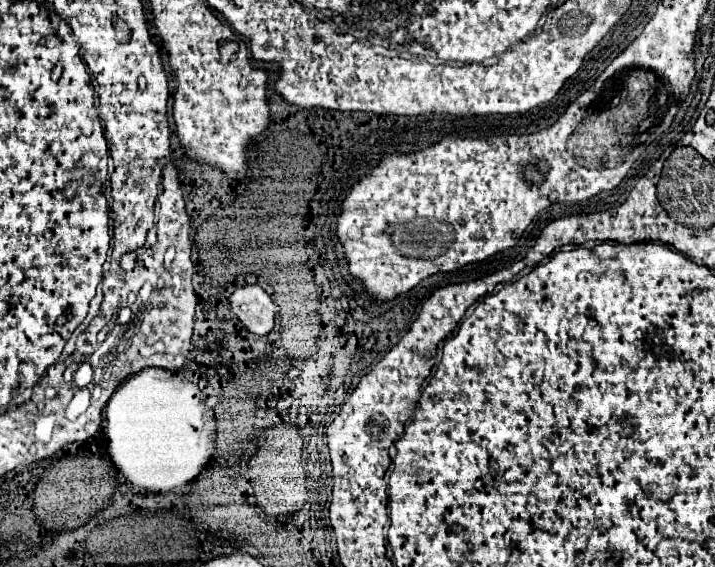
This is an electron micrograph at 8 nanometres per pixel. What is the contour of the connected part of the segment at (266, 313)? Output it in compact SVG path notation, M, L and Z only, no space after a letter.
M241 286L229 296L231 312L245 330L255 336L267 336L275 324L275 304L261 286Z

